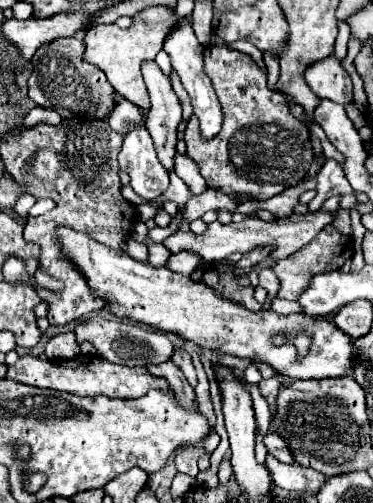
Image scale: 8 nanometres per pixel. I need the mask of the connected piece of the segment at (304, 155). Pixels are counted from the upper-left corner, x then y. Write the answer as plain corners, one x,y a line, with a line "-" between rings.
227,45
205,47
205,73
223,105
223,129
213,139
201,139
199,119
191,115
185,129
187,155
197,161
207,187
213,187
237,201
267,201
287,187
297,185
313,163
311,133
297,121
279,91
267,87
267,73
257,63

